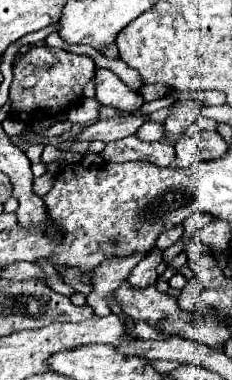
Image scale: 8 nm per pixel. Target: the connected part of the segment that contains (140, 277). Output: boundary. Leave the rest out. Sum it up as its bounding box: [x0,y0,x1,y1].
[128,248,162,288]

